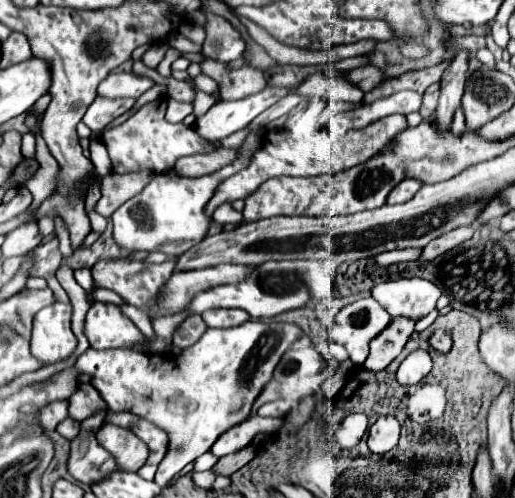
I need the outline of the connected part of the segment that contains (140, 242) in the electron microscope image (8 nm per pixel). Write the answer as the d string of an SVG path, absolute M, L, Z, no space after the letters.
M266 127L250 133L242 145L240 157L210 173L210 175L202 175L202 177L166 177L166 175L156 175L142 193L138 193L136 197L128 199L122 207L118 207L118 211L114 211L112 215L112 223L114 223L114 239L118 241L120 247L132 249L132 251L164 251L170 257L178 257L184 251L188 251L190 247L194 247L208 231L210 227L210 219L204 215L204 205L208 203L208 199L214 195L216 187L228 179L230 175L234 175L234 171L238 171L240 167L244 167L244 163L248 163L248 159L252 157L252 153L256 151L256 147L262 143L262 139L258 135L264 135Z

